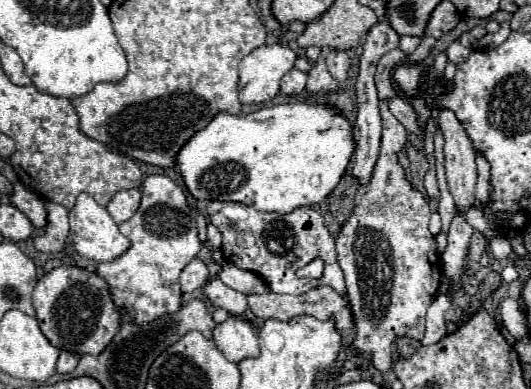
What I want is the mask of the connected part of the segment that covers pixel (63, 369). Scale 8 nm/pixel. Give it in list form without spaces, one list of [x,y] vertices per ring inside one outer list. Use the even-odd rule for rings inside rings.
[[[61,351],[59,355],[59,361],[57,361],[57,373],[73,373],[75,367],[79,363],[79,357],[73,355],[73,353],[67,353],[67,351]]]

